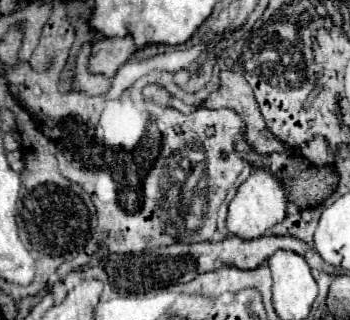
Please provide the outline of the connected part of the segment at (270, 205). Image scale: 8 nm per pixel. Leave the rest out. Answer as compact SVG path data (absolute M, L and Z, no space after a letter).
M259 168L239 186L235 198L229 202L229 214L225 222L227 232L243 240L259 238L285 218L285 208L287 208L287 196L283 194L283 182L279 182L279 178L269 170Z

